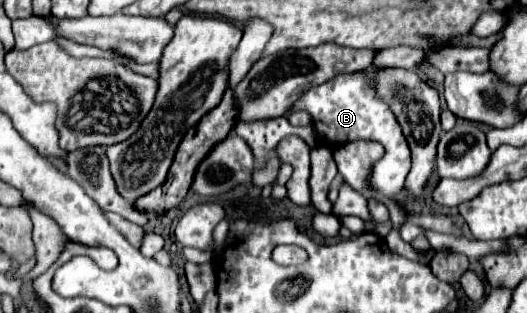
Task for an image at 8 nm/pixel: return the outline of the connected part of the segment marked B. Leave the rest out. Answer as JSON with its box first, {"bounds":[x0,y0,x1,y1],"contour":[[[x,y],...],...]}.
{"bounds":[291,71,411,199],"contour":[[[367,71],[339,73],[327,83],[311,87],[293,103],[291,111],[307,111],[311,115],[319,145],[339,147],[357,139],[381,143],[385,147],[385,155],[373,163],[369,173],[369,187],[375,193],[391,199],[403,189],[403,181],[411,169],[409,147],[401,133],[401,125],[397,123],[391,107],[377,95],[373,77]]]}

